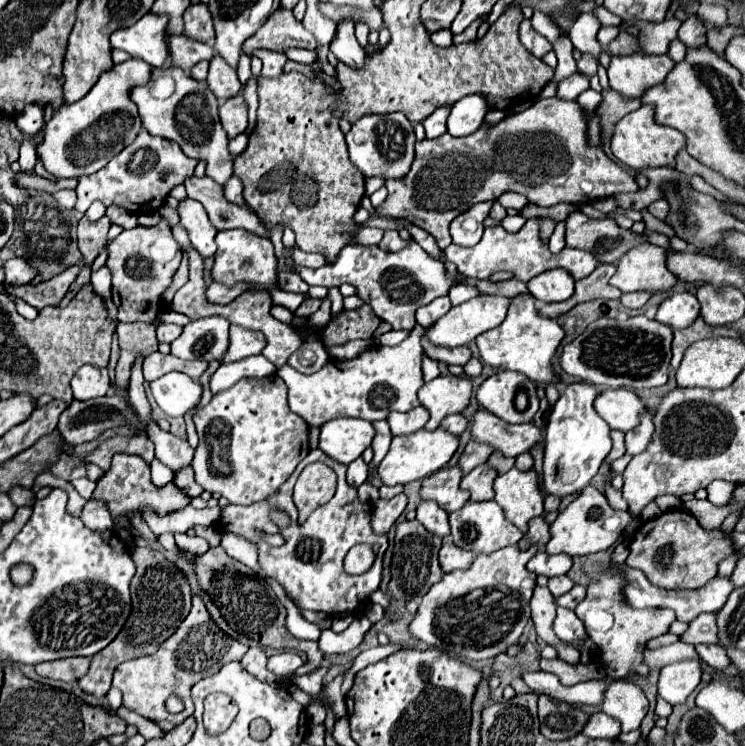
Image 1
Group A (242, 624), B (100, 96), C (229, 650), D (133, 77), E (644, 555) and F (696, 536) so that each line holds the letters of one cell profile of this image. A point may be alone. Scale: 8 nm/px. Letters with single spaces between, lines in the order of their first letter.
A
B D
C
E F

